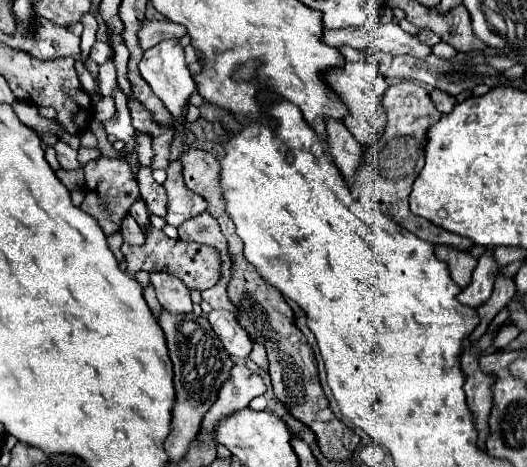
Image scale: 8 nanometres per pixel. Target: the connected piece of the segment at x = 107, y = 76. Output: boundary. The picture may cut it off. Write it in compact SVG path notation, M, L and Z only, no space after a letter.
M112 61L100 65L98 81L100 81L100 93L102 93L104 97L110 97L110 95L114 93L114 87L118 85L118 83L116 83L116 69L114 69L114 63L112 63Z

